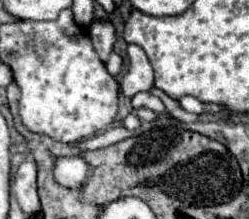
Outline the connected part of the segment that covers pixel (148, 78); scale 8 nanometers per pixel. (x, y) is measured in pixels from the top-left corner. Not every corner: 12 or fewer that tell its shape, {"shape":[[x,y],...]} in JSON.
{"shape":[[128,46],[128,74],[122,92],[132,98],[152,90],[154,70],[146,52]]}

